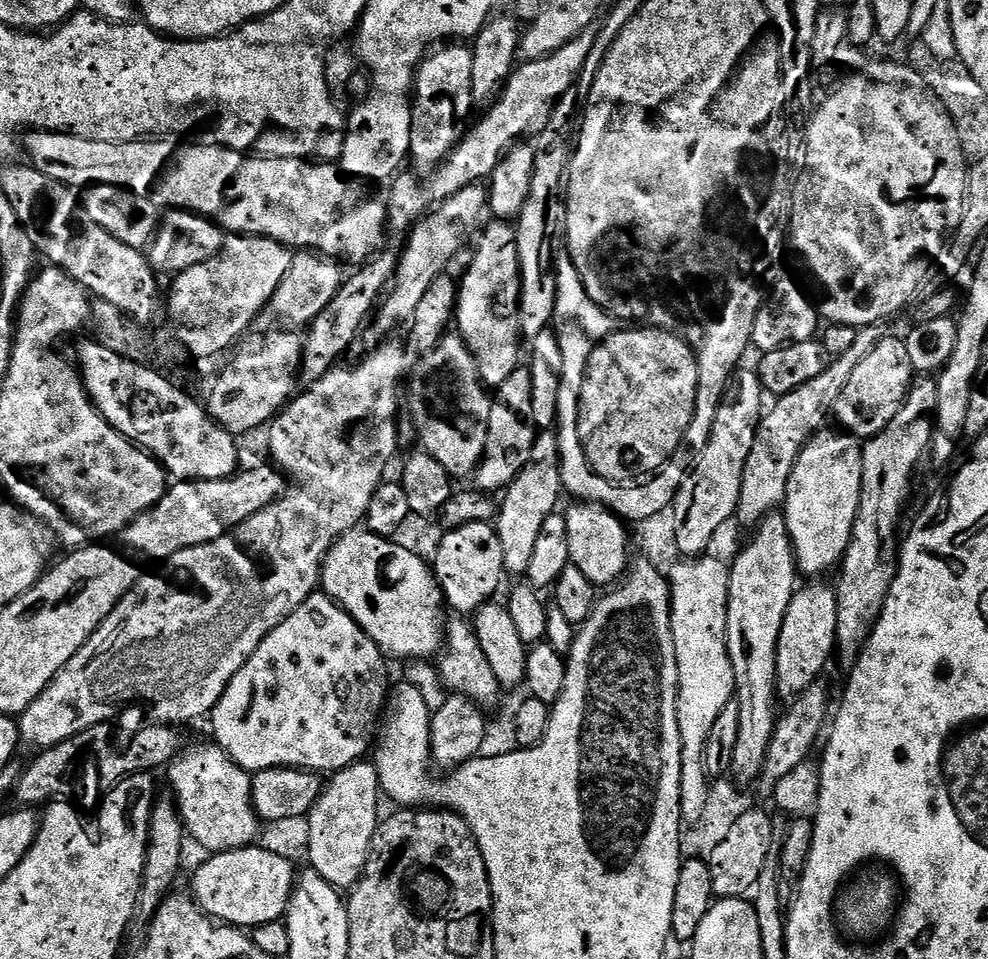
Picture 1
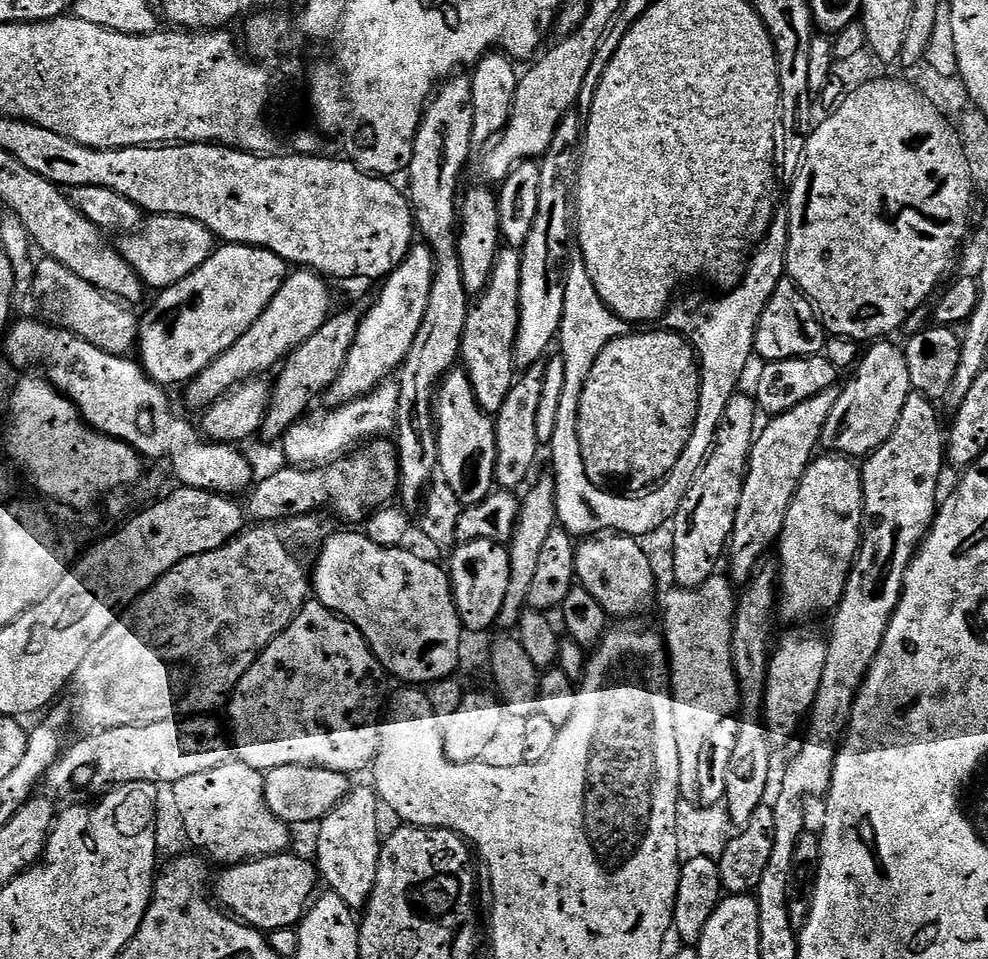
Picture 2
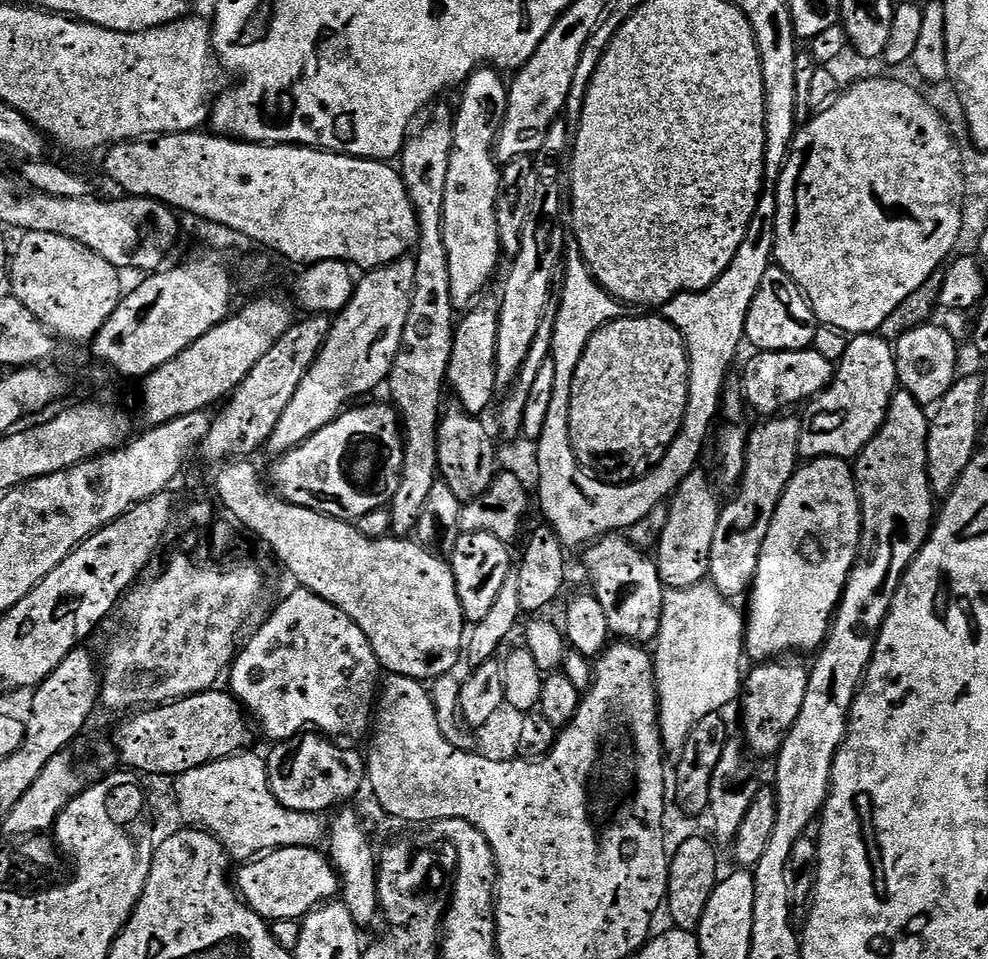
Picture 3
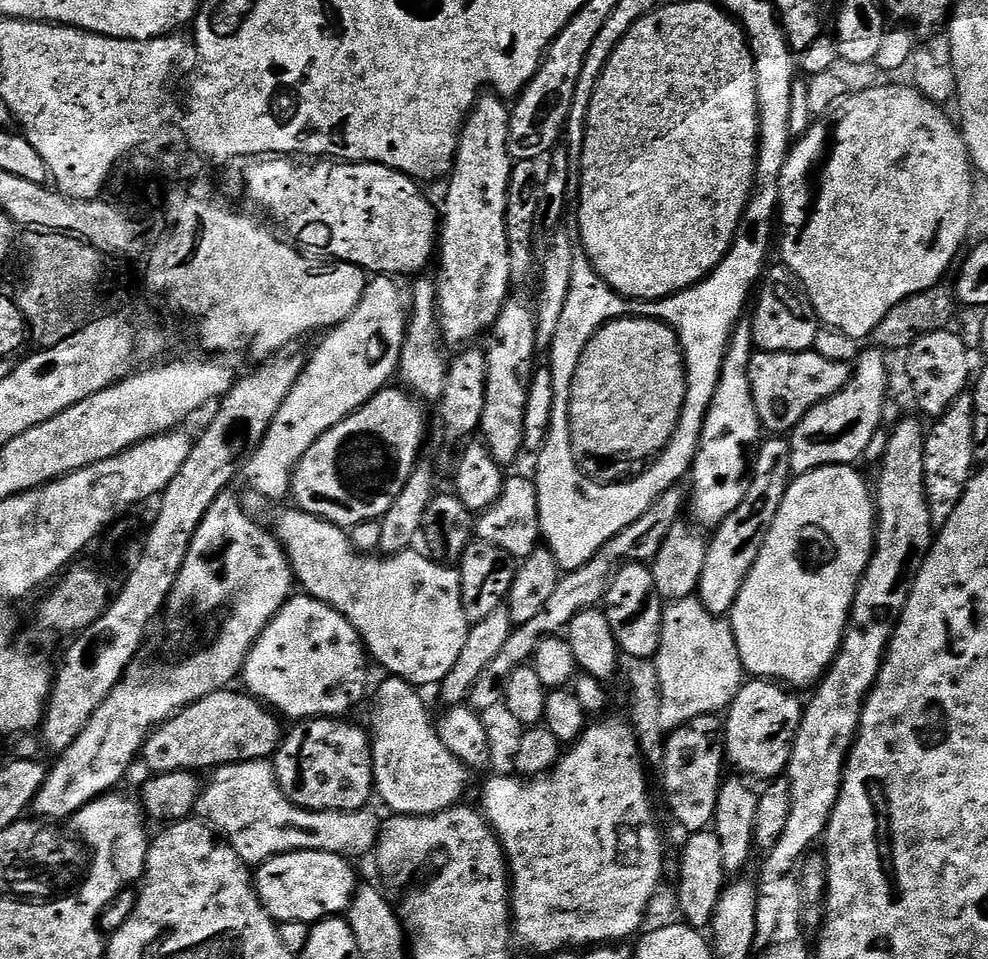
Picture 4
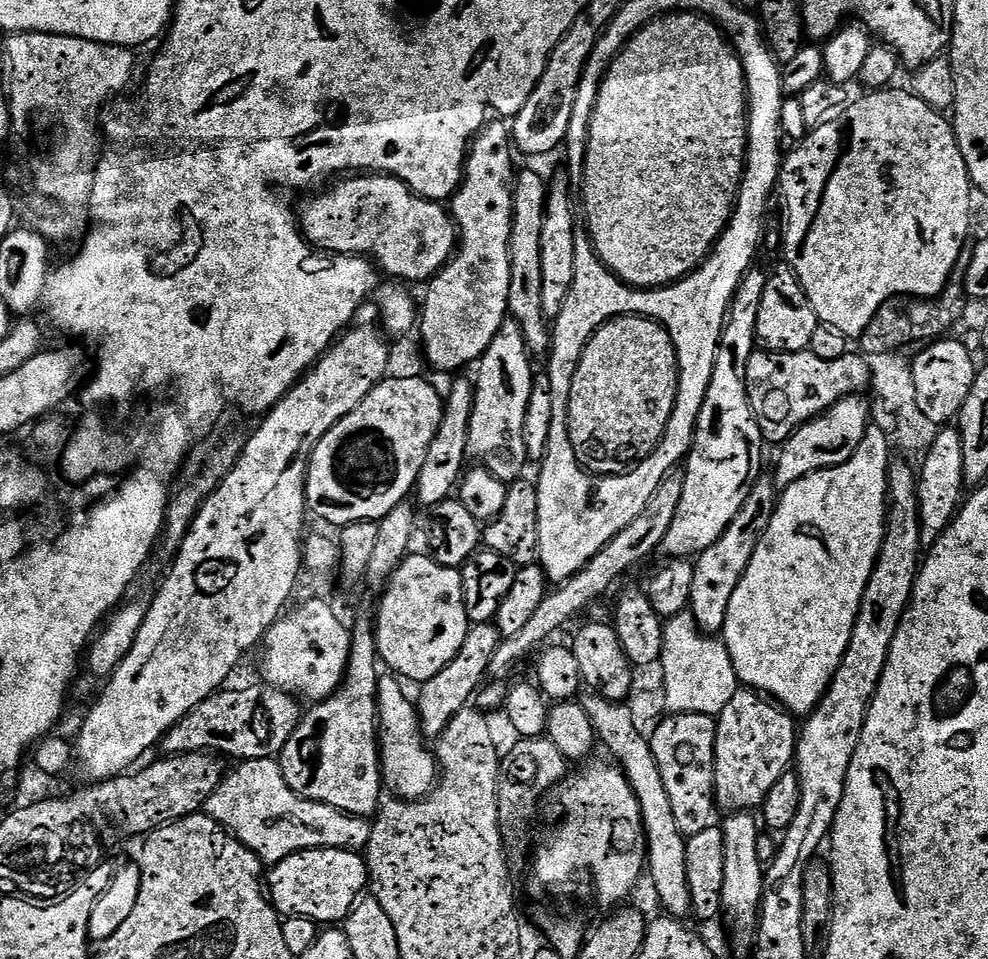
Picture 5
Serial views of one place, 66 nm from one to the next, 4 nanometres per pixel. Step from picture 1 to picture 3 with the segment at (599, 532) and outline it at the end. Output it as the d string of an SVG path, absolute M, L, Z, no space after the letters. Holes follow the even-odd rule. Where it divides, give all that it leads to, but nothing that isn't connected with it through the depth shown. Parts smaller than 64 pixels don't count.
M608 534L587 545L584 564L588 567L588 576L592 579L591 595L602 602L606 610L608 631L617 641L629 644L648 646L653 643L662 622L662 602L666 591L662 578L658 574L655 559L645 549L635 548L623 535Z

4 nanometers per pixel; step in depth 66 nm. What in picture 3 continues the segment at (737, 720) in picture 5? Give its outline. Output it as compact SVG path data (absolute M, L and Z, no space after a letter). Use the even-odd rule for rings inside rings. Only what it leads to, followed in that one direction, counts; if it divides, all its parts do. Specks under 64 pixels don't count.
M788 662L757 663L753 667L756 669L742 680L738 704L744 707L744 736L748 739L747 747L757 757L772 758L779 753L798 718L798 710L802 710L802 702L806 702L809 669L800 664L784 663Z

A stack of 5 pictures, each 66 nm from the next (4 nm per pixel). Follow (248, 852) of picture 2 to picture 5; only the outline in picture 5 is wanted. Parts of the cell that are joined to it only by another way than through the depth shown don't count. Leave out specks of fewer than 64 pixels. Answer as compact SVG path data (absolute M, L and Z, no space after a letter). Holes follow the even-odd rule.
M275 759L245 760L237 763L235 767L236 769L233 772L231 769L221 784L210 794L206 815L217 820L226 831L241 840L265 865L277 864L296 852L305 852L311 848L367 849L372 826L365 817L349 816L347 812L339 812L334 806L307 800L294 794L294 790L286 786L286 778Z

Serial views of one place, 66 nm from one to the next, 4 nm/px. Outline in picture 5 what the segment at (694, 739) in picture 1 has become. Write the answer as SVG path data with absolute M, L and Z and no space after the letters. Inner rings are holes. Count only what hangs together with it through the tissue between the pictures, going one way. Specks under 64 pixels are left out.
M691 611L664 621L664 649L660 655L660 663L665 671L666 706L669 713L693 712L715 717L722 710L726 710L726 702L730 702L730 698L734 698L734 694L738 691L734 662L730 662L730 654L723 639L701 629Z

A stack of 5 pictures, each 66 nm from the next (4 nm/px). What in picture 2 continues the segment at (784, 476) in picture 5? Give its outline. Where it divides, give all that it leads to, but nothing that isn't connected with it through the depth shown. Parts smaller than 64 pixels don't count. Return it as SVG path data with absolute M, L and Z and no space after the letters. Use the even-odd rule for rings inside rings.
M877 339L865 347L869 347L865 352L863 349L854 365L856 373L845 382L844 389L834 396L832 409L822 429L823 443L836 444L835 451L849 458L867 457L890 436L894 426L898 426L906 398L914 392L903 347L888 340L891 339Z

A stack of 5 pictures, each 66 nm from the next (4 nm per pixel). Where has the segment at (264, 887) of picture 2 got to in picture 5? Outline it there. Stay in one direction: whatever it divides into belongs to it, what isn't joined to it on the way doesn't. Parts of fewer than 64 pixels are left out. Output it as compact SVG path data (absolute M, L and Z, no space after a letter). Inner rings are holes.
M311 848L305 852L296 852L282 862L271 865L266 876L266 892L273 908L281 917L301 916L315 920L320 926L336 926L348 919L348 913L361 899L360 891L369 887L368 866L365 857L359 851L346 848Z

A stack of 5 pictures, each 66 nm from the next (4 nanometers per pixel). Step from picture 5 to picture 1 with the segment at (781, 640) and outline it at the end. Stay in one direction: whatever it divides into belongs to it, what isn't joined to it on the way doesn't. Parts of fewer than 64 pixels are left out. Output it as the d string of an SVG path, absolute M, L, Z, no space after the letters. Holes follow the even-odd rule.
M821 430L808 441L792 471L788 483L788 498L782 508L782 515L788 533L792 539L792 549L796 555L796 566L808 578L820 578L823 572L837 567L844 559L844 552L852 540L852 527L858 514L860 505L860 491L862 490L862 454L861 441L857 437L843 431L828 432Z

